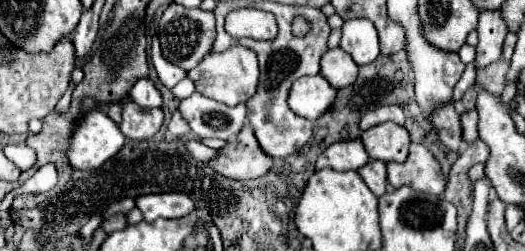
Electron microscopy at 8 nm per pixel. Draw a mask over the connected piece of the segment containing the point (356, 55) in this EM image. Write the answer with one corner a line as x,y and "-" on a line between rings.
366,18
346,20
342,26
342,42
340,48
352,56
352,60
362,66
370,64
378,52
378,34
372,22

